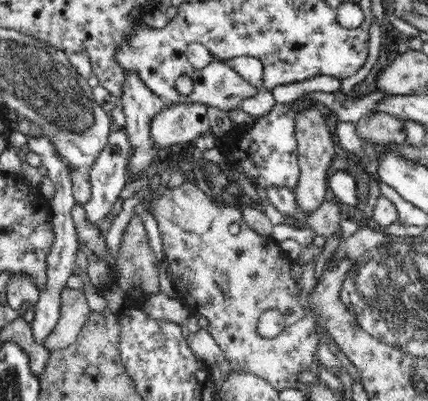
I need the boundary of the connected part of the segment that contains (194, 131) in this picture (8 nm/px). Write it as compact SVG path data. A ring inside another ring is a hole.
M181 103L164 106L152 119L150 138L156 146L168 148L176 143L188 143L200 134L212 133L208 123L207 105Z

